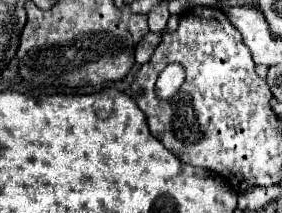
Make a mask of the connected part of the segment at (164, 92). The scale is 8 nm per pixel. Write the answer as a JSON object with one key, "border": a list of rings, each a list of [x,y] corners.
{"border":[[[168,65],[156,81],[156,97],[170,101],[178,93],[178,85],[184,81],[184,69],[180,65]]]}

